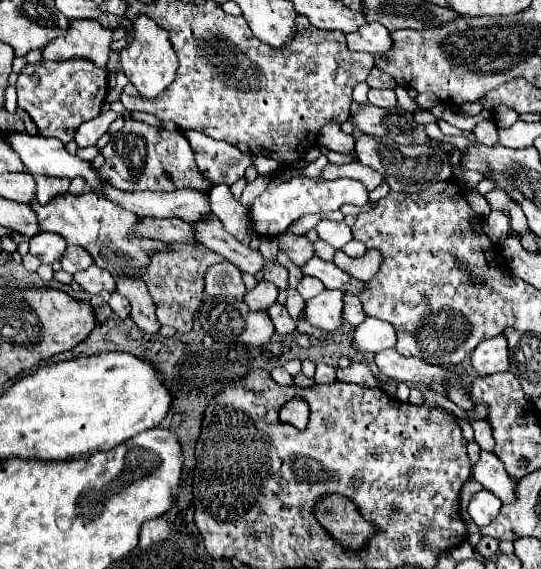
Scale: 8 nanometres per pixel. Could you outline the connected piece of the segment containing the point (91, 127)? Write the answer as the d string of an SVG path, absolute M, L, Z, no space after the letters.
M104 110L104 112L100 112L96 118L84 122L84 124L76 130L76 138L74 138L76 144L78 144L80 148L84 148L84 146L94 146L94 144L98 142L98 138L108 130L108 126L110 126L118 116L120 116L120 114L114 112L114 110Z

